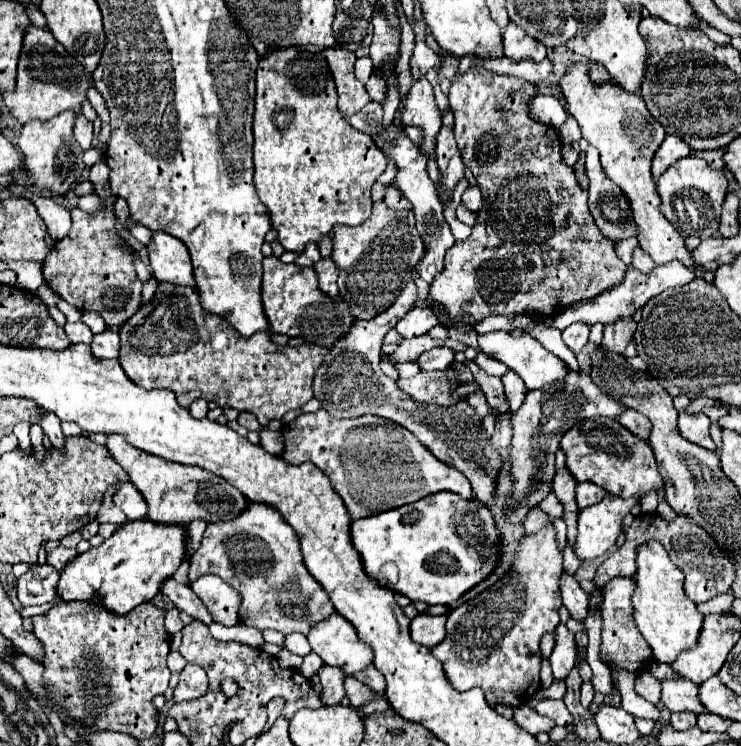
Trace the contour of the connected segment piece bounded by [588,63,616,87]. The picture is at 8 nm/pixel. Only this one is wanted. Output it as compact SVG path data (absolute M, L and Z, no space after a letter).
M590 63L588 77L590 77L590 79L592 79L592 83L594 83L594 85L598 85L598 87L600 87L600 85L604 85L604 81L606 81L606 83L614 83L614 85L616 85L616 81L612 81L612 79L610 79L612 75L610 75L606 69L602 69L602 65L600 65L600 63Z

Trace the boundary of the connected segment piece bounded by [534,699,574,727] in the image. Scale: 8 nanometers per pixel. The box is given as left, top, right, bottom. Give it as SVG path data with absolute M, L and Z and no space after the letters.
M544 699L544 701L536 703L534 709L536 709L540 715L546 715L546 717L554 719L556 725L562 725L562 727L564 727L564 725L570 725L570 723L574 721L574 717L570 715L570 711L566 709L566 705L564 705L562 699L556 699L556 701Z

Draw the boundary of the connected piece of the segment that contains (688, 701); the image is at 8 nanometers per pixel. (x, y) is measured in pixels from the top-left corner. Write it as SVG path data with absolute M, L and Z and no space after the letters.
M678 677L678 679L664 679L662 683L662 703L670 711L694 711L694 713L706 713L704 707L700 707L700 701L696 699L696 683L690 679Z

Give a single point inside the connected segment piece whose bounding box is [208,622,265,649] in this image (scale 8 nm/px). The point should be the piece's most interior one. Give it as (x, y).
(241, 633)

